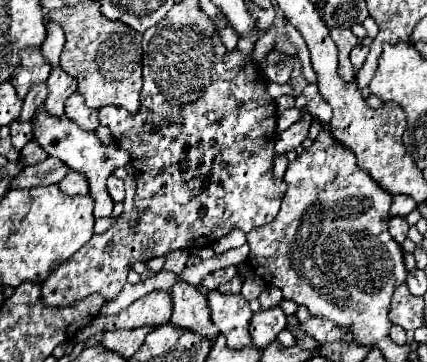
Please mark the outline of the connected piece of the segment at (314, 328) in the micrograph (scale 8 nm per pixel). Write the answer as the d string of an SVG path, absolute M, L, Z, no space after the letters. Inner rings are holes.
M299 306L297 318L299 318L301 326L305 328L305 332L309 332L321 344L329 342L329 340L341 340L347 334L347 328L341 328L341 326L337 326L331 320L317 318L317 316L309 314L309 310L305 306Z

